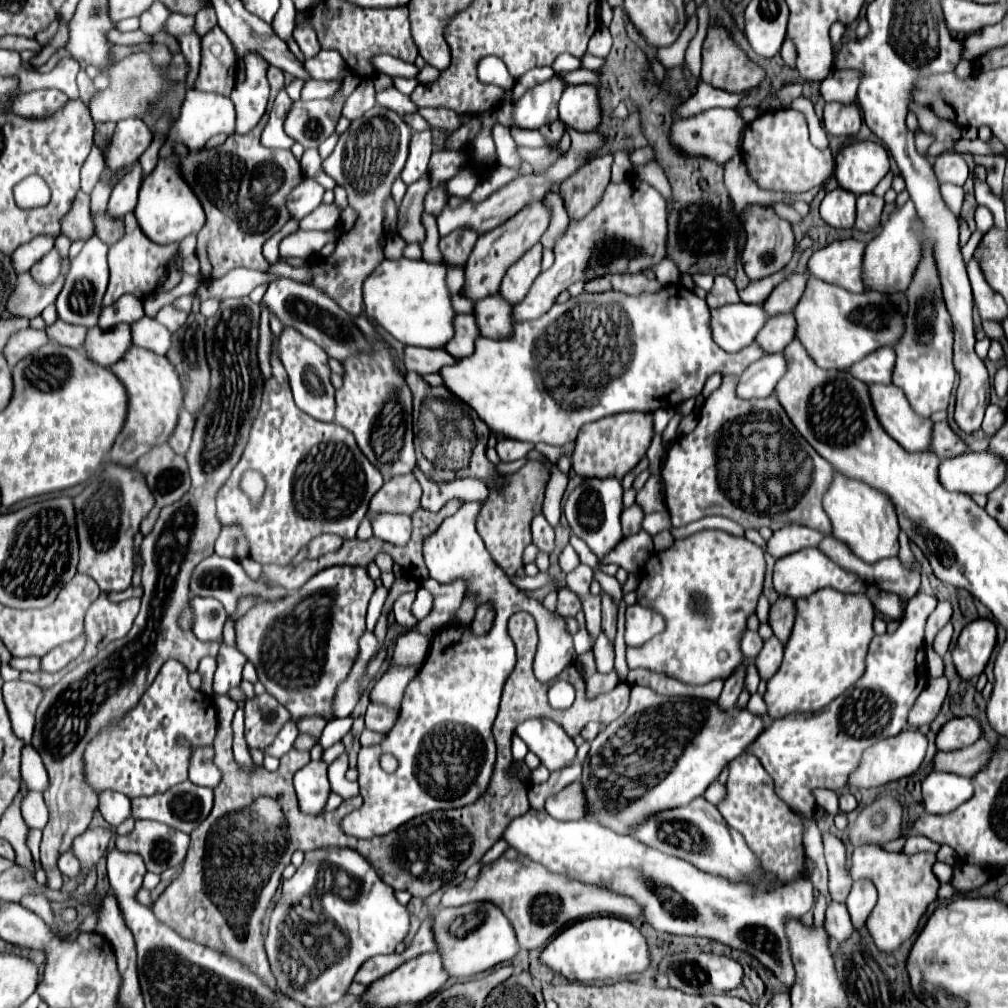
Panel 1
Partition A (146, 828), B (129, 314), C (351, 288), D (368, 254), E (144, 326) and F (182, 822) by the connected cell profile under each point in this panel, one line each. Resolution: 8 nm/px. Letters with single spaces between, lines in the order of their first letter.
A
B
C D
E
F

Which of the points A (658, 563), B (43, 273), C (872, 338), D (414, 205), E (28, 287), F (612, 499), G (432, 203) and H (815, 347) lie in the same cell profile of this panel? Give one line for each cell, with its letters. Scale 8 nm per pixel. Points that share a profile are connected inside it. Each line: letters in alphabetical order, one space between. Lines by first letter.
A
B
C H
D
E
F
G

